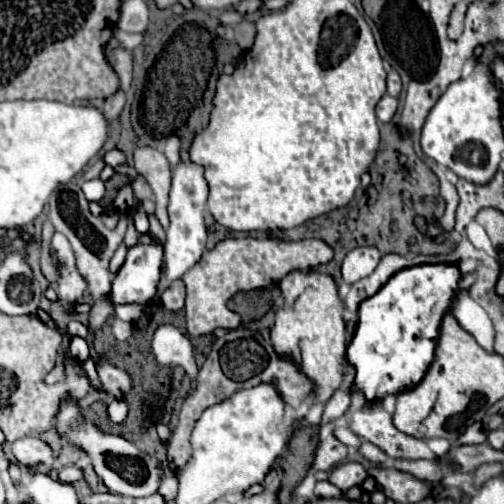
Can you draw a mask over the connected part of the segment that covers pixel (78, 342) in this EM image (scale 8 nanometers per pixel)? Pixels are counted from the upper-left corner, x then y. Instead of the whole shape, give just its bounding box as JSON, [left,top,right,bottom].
[70,338,90,362]

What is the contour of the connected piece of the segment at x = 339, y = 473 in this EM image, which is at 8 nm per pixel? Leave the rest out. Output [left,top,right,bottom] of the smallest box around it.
[330,462,366,492]

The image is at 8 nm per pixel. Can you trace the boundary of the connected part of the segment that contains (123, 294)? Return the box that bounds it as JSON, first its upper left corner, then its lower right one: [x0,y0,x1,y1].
[110,242,164,304]

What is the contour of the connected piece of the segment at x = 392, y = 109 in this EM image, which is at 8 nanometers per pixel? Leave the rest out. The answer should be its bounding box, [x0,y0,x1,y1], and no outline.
[376,94,398,122]

